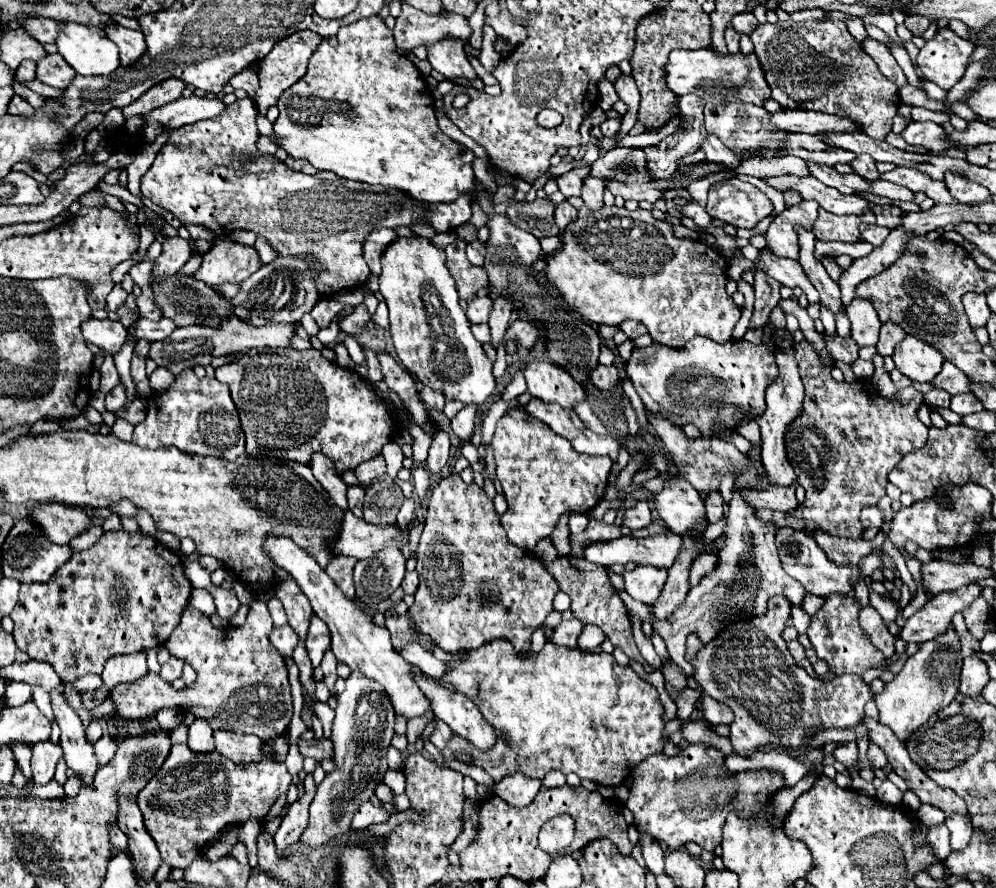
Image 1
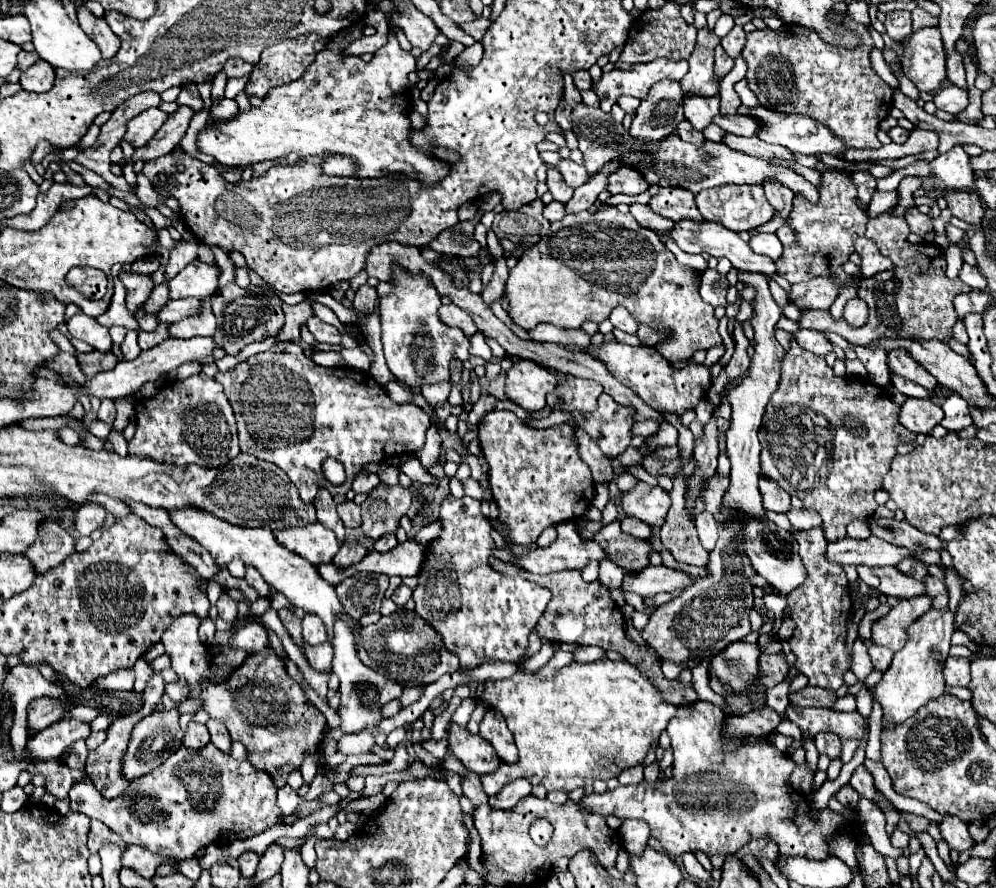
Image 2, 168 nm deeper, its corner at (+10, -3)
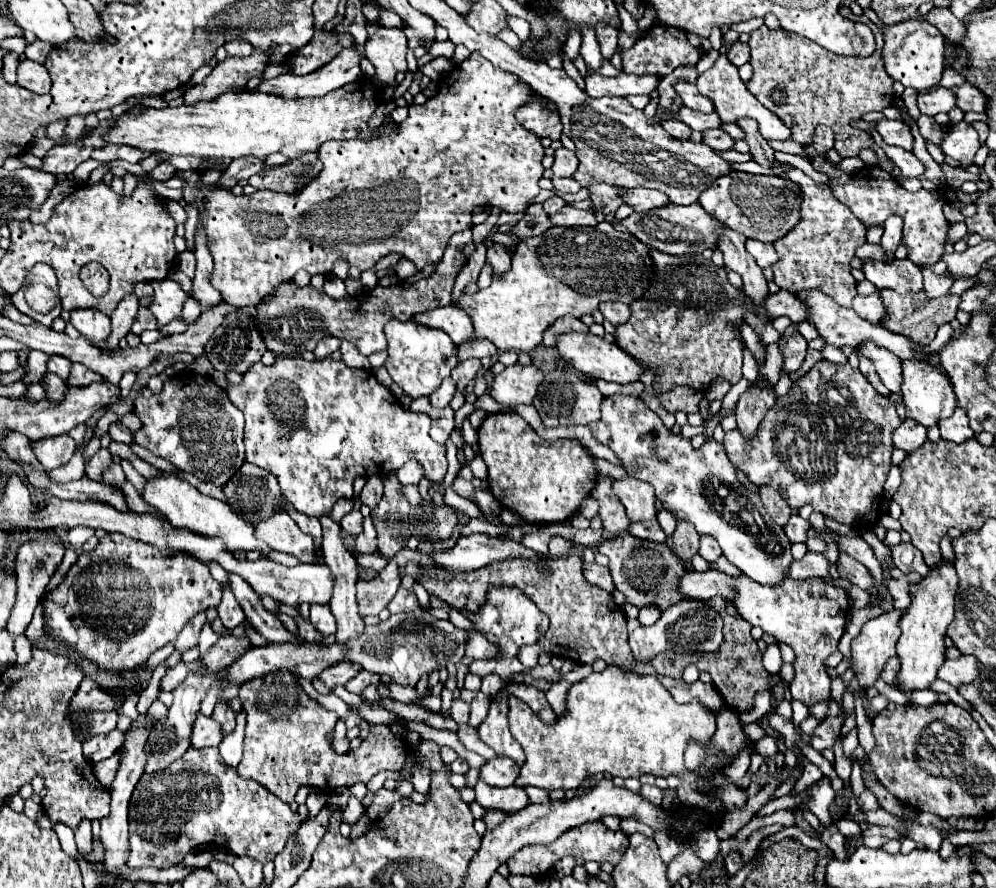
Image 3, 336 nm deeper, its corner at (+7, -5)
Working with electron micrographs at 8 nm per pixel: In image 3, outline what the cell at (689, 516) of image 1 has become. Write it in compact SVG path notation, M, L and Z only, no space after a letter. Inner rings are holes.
M627 476L623 480L613 482L613 492L621 500L621 504L625 506L629 520L647 522L647 520L657 518L655 492L653 492L653 486L649 486L647 482Z

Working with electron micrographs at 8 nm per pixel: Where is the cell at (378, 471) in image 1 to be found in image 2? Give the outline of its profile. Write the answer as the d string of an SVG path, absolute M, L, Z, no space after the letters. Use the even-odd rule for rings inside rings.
M358 472L354 484L352 484L352 490L356 494L370 494L374 486L380 484L380 478L378 474L372 474L372 472Z

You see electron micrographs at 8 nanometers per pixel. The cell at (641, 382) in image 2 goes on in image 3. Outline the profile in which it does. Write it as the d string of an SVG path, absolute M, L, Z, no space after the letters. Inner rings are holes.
M561 334L561 340L557 340L557 350L563 360L573 364L579 372L591 376L591 378L603 378L609 382L629 384L637 382L645 374L645 366L637 362L631 354L621 350L615 342L607 342L605 338L589 334Z

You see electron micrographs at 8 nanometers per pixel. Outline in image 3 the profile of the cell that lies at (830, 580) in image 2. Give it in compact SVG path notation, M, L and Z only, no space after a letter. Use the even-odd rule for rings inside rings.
M687 570L681 576L677 590L685 598L711 600L713 596L721 596L733 600L737 612L747 622L751 622L753 626L761 626L763 632L773 634L773 638L777 638L779 642L787 642L795 650L795 678L791 680L793 698L805 702L807 706L813 706L815 702L827 700L831 696L831 678L827 674L825 660L837 650L839 638L845 632L849 596L843 588L825 582L825 578L785 578L785 582L777 586L763 586L747 576L731 578L719 570ZM733 588L739 592L737 596L733 596Z

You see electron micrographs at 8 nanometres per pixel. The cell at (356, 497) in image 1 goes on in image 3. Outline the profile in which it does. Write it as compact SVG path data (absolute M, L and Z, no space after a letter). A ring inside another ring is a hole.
M351 510L347 516L343 516L341 528L343 528L345 532L353 534L353 536L361 534L361 530L363 530L363 516L361 516L361 512L359 512L359 510Z

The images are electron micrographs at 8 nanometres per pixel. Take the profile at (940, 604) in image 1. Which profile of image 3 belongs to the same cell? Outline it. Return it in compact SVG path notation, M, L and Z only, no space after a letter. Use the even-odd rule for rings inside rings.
M891 610L891 612L885 612L883 616L873 618L863 626L861 634L853 640L851 668L853 672L859 674L859 684L863 688L873 686L885 662L897 656L895 644L899 638L901 616L903 616L903 610Z

